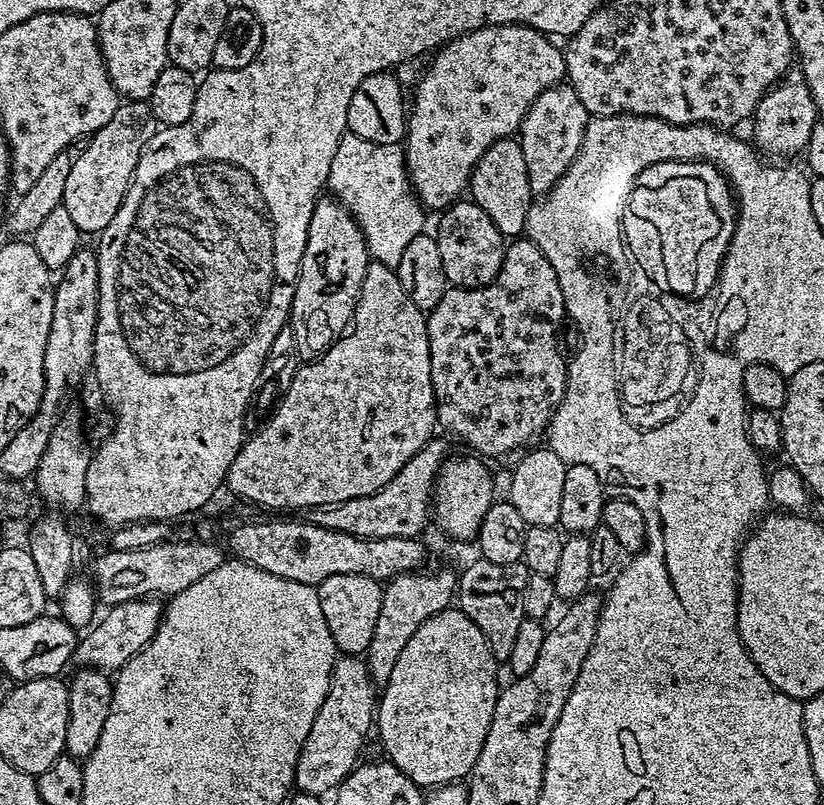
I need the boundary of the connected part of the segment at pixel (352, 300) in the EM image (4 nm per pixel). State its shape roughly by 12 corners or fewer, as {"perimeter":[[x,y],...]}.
{"perimeter":[[317,200],[290,327],[301,361],[348,331],[369,263],[356,219]]}

